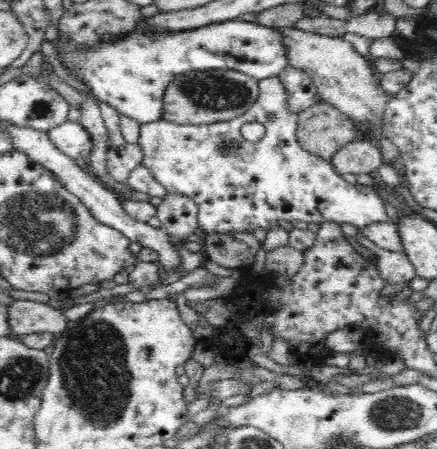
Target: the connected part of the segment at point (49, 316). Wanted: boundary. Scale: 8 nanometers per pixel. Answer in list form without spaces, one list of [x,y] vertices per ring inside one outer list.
[[[16,300],[9,306],[8,323],[13,336],[38,332],[58,336],[70,325],[61,310],[30,300]]]

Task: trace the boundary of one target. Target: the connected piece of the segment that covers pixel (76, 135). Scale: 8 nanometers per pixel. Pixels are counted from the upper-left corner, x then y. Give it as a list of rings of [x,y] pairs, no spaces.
[[[67,120],[47,132],[52,143],[66,156],[85,160],[91,156],[92,137],[79,122]]]

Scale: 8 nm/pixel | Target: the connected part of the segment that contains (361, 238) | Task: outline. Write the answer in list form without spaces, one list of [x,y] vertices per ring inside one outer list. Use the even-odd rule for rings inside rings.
[[[362,233],[356,235],[355,239],[364,247],[370,248],[377,257],[376,266],[380,269],[380,276],[384,277],[387,289],[395,290],[396,286],[406,284],[415,278],[415,268],[406,253],[390,252],[377,247],[374,242],[368,240]]]

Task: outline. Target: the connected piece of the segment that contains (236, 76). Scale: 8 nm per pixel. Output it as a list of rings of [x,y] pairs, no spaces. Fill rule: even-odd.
[[[200,70],[176,76],[164,92],[162,120],[176,124],[210,124],[236,118],[258,100],[259,80],[236,70]]]

